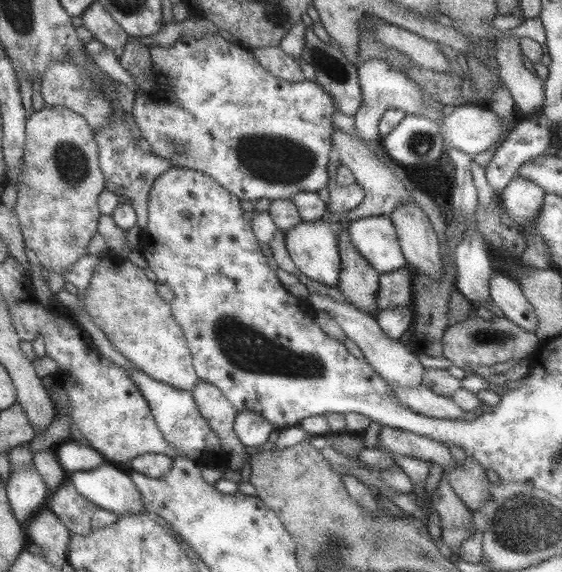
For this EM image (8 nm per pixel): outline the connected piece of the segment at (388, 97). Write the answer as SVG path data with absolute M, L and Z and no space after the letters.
M382 59L369 60L359 63L358 76L360 88L362 91L363 105L357 109L355 114L356 133L353 135L360 142L363 139L369 141L381 142L382 136L379 133L379 122L381 116L389 109L401 109L405 114L421 115L428 117L434 121L441 131L442 125L445 123L446 116L443 111L435 111L435 109L425 109L424 93L420 90L420 86L414 82L403 70L396 68Z

